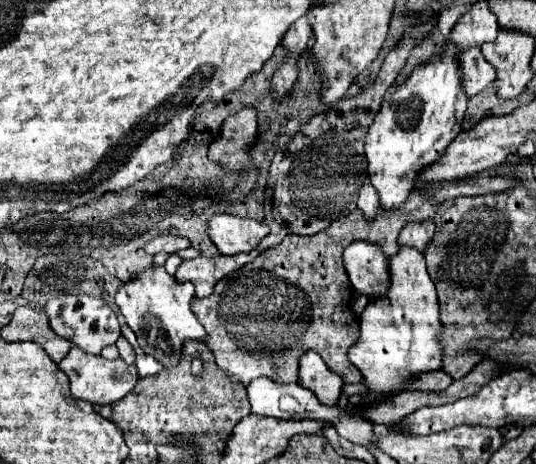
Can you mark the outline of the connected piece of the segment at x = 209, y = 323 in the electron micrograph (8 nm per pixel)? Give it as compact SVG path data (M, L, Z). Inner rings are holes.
M417 181L409 201L395 213L379 209L377 217L369 221L361 209L353 209L315 235L287 235L279 245L261 251L247 267L219 281L207 299L193 299L191 311L207 331L205 343L211 347L219 369L227 373L233 383L245 387L257 377L297 383L301 355L315 351L327 365L331 365L331 369L341 369L345 383L359 383L363 377L359 369L351 365L347 355L331 357L331 349L339 345L339 341L331 341L331 329L335 329L335 325L347 325L347 333L359 337L359 329L351 329L351 325L359 325L359 317L351 311L355 289L351 289L343 267L343 249L353 241L363 239L379 245L385 257L393 257L399 251L399 231L409 221L433 219L439 207L435 195L422 192L424 185L431 187L431 183ZM239 301L243 301L243 309L235 307ZM281 323L283 337L279 335Z

